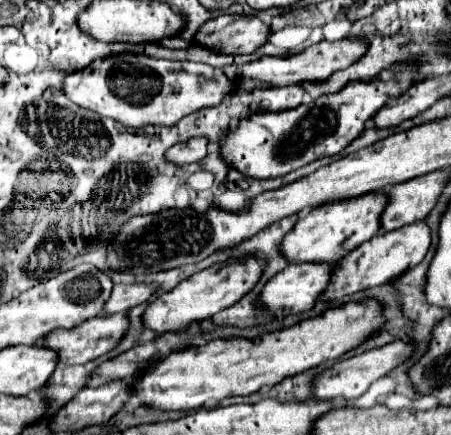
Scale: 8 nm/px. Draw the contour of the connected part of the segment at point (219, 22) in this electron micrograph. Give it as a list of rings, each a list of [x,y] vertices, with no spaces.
[[[220,15],[200,27],[196,41],[220,53],[242,55],[254,53],[268,41],[270,33],[270,25],[258,15]]]

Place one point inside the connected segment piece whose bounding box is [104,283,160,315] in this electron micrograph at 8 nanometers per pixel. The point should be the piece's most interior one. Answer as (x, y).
(123, 297)

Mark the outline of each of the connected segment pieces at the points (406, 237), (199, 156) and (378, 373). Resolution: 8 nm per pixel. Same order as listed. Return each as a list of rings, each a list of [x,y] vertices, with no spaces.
[[[416,221],[416,223],[404,225],[396,231],[390,231],[386,235],[376,235],[374,239],[356,247],[356,251],[350,251],[344,259],[338,261],[338,265],[330,277],[330,285],[322,293],[322,299],[326,299],[326,301],[340,299],[344,295],[364,291],[364,289],[370,289],[370,287],[376,287],[376,285],[382,285],[386,281],[400,277],[404,271],[416,267],[426,257],[426,253],[430,249],[430,241],[432,241],[432,233],[430,233],[430,227],[426,225],[426,221]]]
[[[194,137],[186,143],[178,143],[168,151],[168,159],[174,163],[196,163],[202,161],[208,155],[208,139],[204,137]]]
[[[394,341],[394,343],[388,343],[384,347],[378,347],[378,349],[370,349],[366,353],[360,353],[356,357],[350,357],[350,359],[342,359],[338,361],[334,367],[322,371],[316,381],[314,381],[314,395],[316,397],[324,397],[324,399],[330,399],[330,397],[342,397],[342,399],[356,399],[360,395],[364,395],[368,391],[368,387],[384,377],[386,373],[390,373],[392,369],[396,369],[398,365],[402,365],[404,361],[408,361],[412,357],[412,349],[416,345],[412,341]]]

